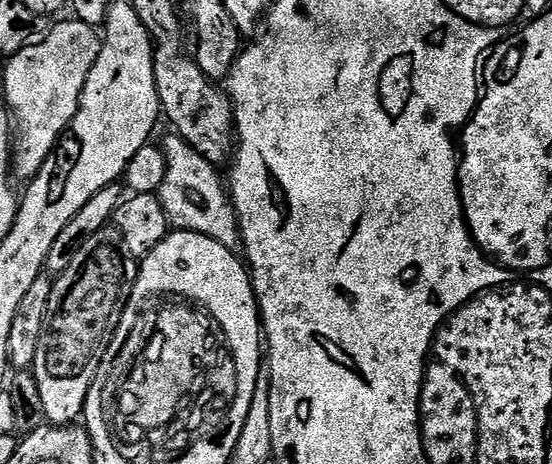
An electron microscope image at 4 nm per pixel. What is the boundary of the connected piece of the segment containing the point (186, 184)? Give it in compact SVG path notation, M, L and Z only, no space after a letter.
M173 132L160 142L160 149L166 155L166 175L157 195L170 219L171 227L207 234L218 242L234 244L239 241L238 220L234 217L234 204L230 201L227 187L218 179L219 171L192 144Z

